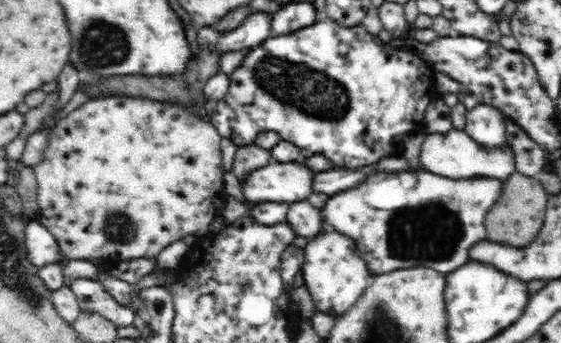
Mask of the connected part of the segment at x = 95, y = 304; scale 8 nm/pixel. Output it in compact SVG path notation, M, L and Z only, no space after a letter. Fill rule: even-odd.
M65 278L65 286L70 287L76 295L81 311L94 311L111 320L118 327L137 324L131 308L123 308L118 304L99 280Z

